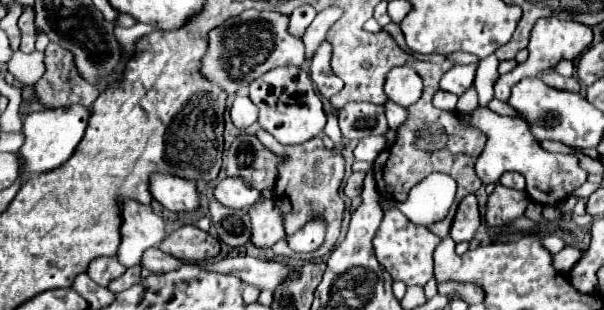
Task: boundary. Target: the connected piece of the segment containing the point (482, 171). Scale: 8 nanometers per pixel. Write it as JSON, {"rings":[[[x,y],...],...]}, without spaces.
{"rings":[[[478,107],[472,113],[458,111],[458,115],[462,115],[462,119],[470,119],[470,123],[474,123],[474,127],[478,127],[486,135],[486,147],[476,161],[476,175],[484,185],[496,183],[500,175],[506,171],[516,171],[526,177],[526,193],[534,203],[556,205],[568,199],[572,191],[578,189],[582,183],[586,183],[588,173],[578,165],[578,159],[574,155],[544,151],[540,143],[534,139],[526,121],[518,117],[502,117],[482,107]]]}

